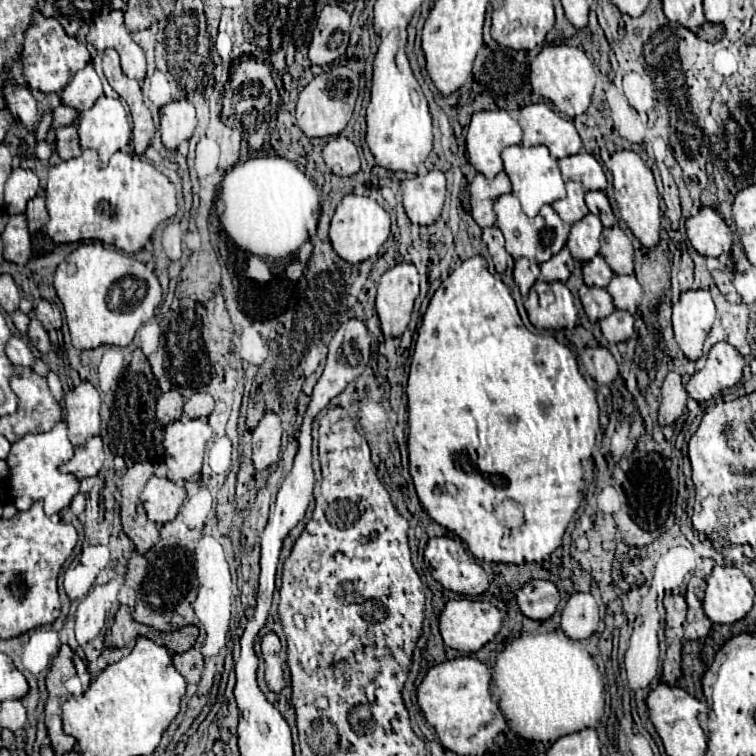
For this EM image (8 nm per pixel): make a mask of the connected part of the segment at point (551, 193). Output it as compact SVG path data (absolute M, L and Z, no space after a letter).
M508 146L502 152L502 160L504 160L504 172L512 182L512 192L520 198L522 208L530 218L534 218L544 204L552 204L566 196L566 188L564 188L558 164L550 156L546 146L532 146L532 148Z

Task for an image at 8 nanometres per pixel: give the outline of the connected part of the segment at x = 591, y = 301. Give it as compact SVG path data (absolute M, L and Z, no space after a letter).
M582 286L580 300L590 322L598 322L600 318L614 312L614 302L604 288L598 286Z

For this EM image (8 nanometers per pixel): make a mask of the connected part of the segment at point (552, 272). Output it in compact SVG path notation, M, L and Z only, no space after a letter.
M564 246L548 262L540 264L540 278L546 282L554 282L554 280L566 282L568 276L572 274L572 270L574 270L574 260L570 256L570 250Z

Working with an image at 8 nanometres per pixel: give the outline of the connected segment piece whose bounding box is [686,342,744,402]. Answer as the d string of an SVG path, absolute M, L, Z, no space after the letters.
M718 342L708 352L706 366L696 372L688 384L686 392L696 402L706 402L720 394L724 388L734 386L742 378L744 358L726 342Z

